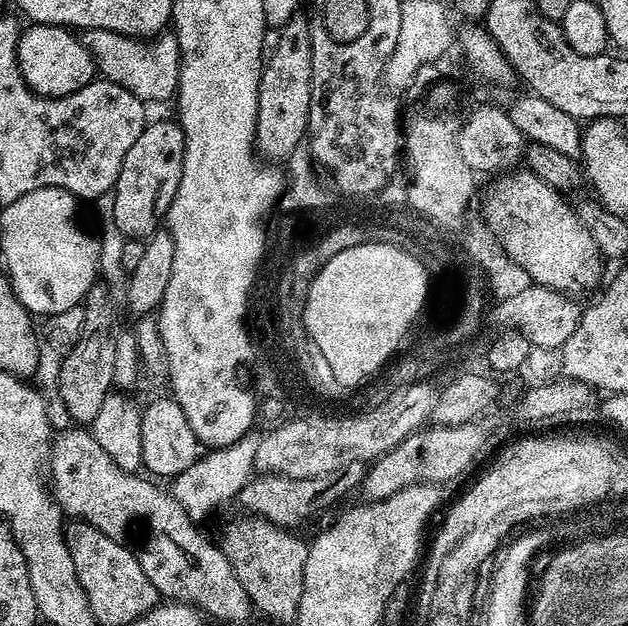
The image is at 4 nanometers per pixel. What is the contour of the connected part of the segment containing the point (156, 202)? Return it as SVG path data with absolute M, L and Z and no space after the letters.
M156 120L145 123L142 134L130 146L126 158L122 162L122 170L118 170L118 182L114 189L114 222L118 230L126 238L147 238L156 228L161 227L174 194L178 194L178 182L182 178L182 162L184 161L184 132L179 123L172 120Z

